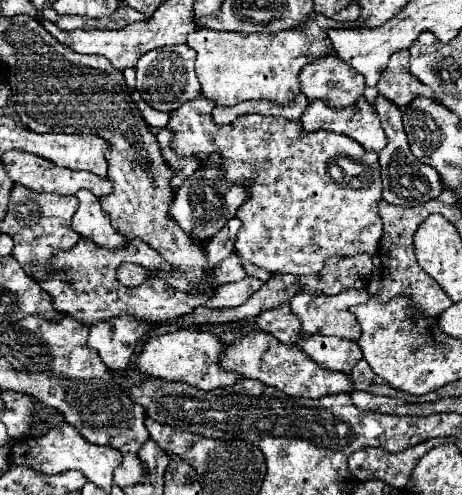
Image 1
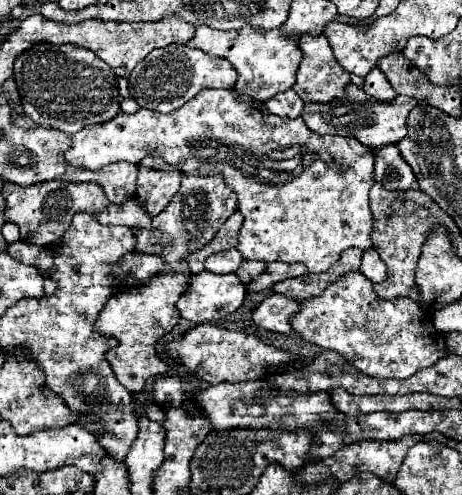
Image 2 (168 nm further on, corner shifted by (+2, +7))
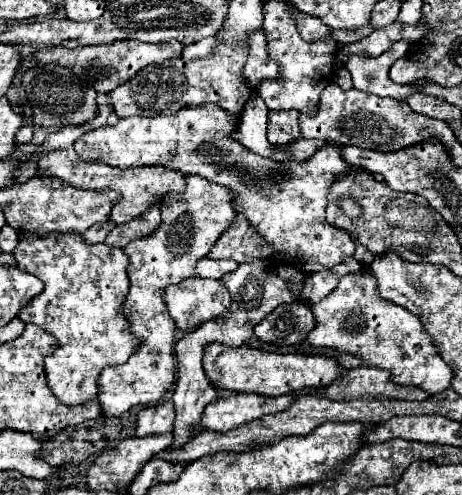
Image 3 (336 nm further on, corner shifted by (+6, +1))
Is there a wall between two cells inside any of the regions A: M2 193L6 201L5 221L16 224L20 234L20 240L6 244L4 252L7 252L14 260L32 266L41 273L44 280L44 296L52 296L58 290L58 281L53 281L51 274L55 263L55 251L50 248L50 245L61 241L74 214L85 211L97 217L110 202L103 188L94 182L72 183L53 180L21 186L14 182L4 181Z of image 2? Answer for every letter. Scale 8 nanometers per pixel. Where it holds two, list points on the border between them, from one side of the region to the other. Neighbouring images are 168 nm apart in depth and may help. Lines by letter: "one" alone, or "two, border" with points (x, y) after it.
A: two, border (20, 240), (35, 244), (49, 247)

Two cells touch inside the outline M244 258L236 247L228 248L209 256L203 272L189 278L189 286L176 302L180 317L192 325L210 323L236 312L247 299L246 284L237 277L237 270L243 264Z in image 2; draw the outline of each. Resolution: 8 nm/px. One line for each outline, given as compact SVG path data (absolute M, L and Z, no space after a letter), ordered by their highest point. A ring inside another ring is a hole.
M233 247L209 256L204 265L209 272L229 274L237 273L243 262L244 258L241 256L241 253L236 250L236 247Z
M207 269L189 278L189 286L176 302L180 317L192 325L210 323L236 312L247 299L246 284L237 277L237 273L215 274Z

